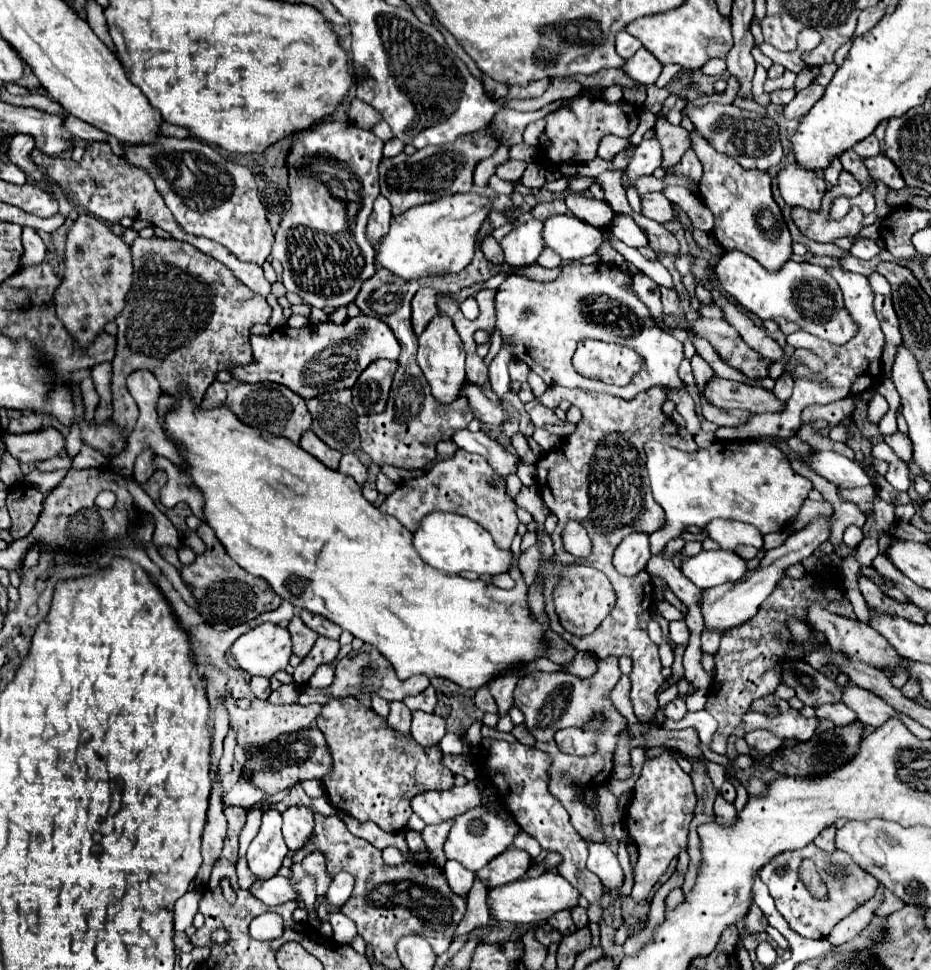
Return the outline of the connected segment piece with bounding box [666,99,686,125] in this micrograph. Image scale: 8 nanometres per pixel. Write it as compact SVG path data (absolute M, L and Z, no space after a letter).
M678 99L676 105L666 113L666 119L668 119L672 125L680 125L680 117L682 117L684 105L686 105L686 99Z

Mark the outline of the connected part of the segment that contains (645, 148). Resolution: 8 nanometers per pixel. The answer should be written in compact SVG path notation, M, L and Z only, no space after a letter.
M654 139L652 141L642 141L628 167L626 167L626 175L628 175L628 187L626 187L626 195L628 195L628 201L632 205L632 209L636 213L640 213L640 195L636 193L634 185L636 185L636 179L642 177L642 175L652 175L654 169L660 167L660 143L656 143Z

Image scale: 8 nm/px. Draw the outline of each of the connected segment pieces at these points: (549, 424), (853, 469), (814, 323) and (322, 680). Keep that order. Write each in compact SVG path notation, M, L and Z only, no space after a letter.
M538 399L526 403L526 411L528 411L528 415L532 417L532 423L534 423L536 427L542 427L542 429L546 429L546 431L552 433L552 435L570 435L570 433L564 433L566 423L562 423L562 421L554 415L552 409L540 405Z
M818 451L818 453L812 453L812 457L806 459L806 463L814 473L818 473L820 477L828 479L838 487L872 485L872 479L868 477L868 473L860 465L856 465L852 459L840 453Z
M726 251L720 257L714 273L728 295L732 295L740 305L744 305L760 319L776 321L784 335L806 329L818 339L830 341L834 345L844 345L858 333L858 323L844 307L838 283L820 265L806 261L786 261L780 271L770 273L756 259L740 251Z
M320 665L314 677L308 681L310 687L330 687L334 679L334 669L330 665Z

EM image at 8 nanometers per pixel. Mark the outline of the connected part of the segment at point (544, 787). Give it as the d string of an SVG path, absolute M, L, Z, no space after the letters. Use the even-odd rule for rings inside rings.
M482 739L480 747L488 755L480 775L492 777L490 785L494 785L498 789L498 795L504 795L508 791L506 805L522 830L528 835L536 837L544 851L554 851L554 853L562 855L562 861L556 867L558 873L566 881L570 881L590 901L588 919L598 923L600 915L602 915L602 909L600 909L602 883L596 875L592 875L586 869L586 857L588 857L586 849L588 847L586 847L584 839L580 839L580 835L576 835L574 827L568 823L566 809L548 793L548 781L550 781L548 755L544 755L544 751L538 751L536 747L526 747L520 743L506 743L506 741L492 741L492 739ZM520 787L522 787L522 791L516 793L516 791L520 791Z

